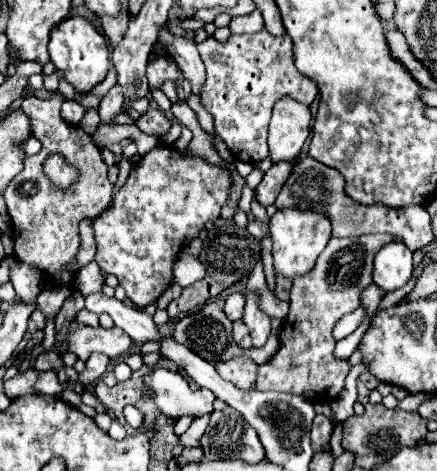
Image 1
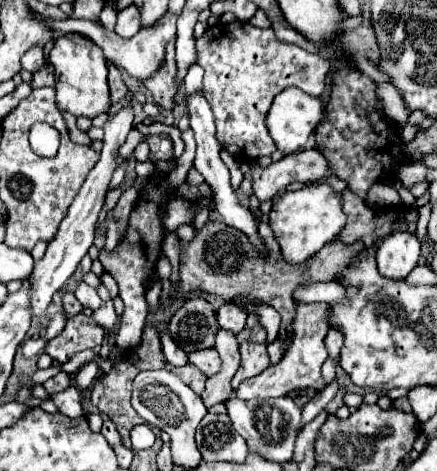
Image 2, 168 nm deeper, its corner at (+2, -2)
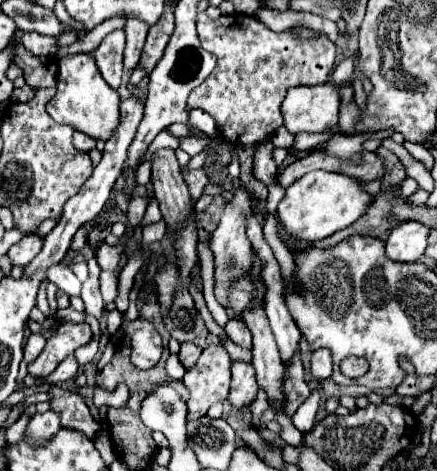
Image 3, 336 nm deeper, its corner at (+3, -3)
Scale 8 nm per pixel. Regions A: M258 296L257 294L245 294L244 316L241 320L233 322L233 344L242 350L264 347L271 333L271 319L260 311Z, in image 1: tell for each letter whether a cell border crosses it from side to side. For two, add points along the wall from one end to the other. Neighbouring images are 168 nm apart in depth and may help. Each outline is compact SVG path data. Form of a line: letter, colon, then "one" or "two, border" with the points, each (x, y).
A: two, border (241, 319), (247, 329), (252, 346)

